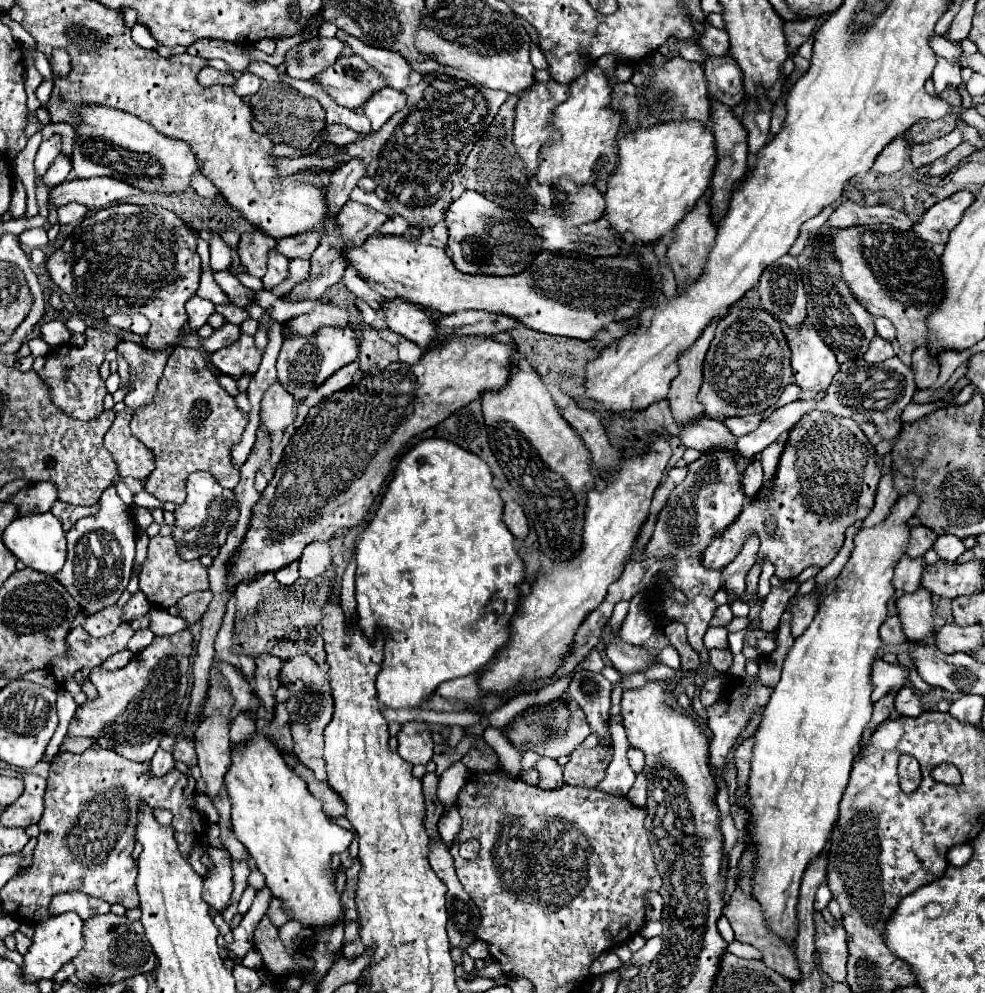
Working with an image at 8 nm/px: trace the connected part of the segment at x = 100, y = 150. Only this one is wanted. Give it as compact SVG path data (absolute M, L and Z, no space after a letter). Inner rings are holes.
M104 106L80 108L80 128L76 132L72 166L78 178L108 176L118 178L142 192L152 194L186 194L190 180L200 172L198 158L190 144L162 136L138 116Z

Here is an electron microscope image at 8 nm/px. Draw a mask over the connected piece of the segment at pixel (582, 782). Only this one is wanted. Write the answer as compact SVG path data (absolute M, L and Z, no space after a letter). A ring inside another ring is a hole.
M580 744L570 754L568 764L564 766L564 782L574 786L596 788L604 780L612 756L614 756L612 744L596 744L592 748Z

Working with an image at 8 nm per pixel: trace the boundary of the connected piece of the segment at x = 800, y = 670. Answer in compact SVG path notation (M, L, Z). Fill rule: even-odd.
M908 492L906 496L900 496L896 500L896 504L890 508L890 514L886 516L886 520L882 520L882 524L878 526L872 526L872 528L866 528L862 526L856 536L854 536L854 550L852 550L852 556L850 560L846 562L844 570L840 572L840 576L836 578L836 586L834 586L834 592L828 594L822 604L818 606L818 612L812 620L812 624L806 628L806 632L802 636L798 636L794 640L794 646L792 650L786 654L786 660L784 660L784 668L782 668L782 678L778 682L778 686L774 688L766 708L764 708L764 714L762 714L762 722L758 726L758 732L756 732L756 744L754 744L754 758L752 758L752 774L750 774L750 804L752 804L752 822L756 824L754 828L754 842L758 846L756 854L758 854L758 862L756 862L756 872L752 876L754 880L754 896L756 900L762 904L764 908L764 916L768 920L768 926L772 928L772 932L776 932L780 938L788 940L790 944L794 944L794 938L796 938L796 904L798 904L798 890L800 890L800 880L802 880L802 874L808 866L808 862L818 856L822 852L822 848L826 846L828 842L828 836L830 836L830 830L834 826L834 822L838 820L838 804L842 800L842 794L844 794L844 788L848 784L848 778L850 778L850 768L852 768L852 762L854 762L854 756L858 754L858 744L862 740L862 734L864 730L870 726L870 720L872 720L872 666L876 662L876 656L878 656L878 650L882 648L882 640L880 640L880 626L884 624L886 616L888 616L888 600L894 596L894 586L892 586L892 578L894 578L894 566L898 564L900 556L906 554L908 550L908 542L910 542L910 518L914 518L916 510L918 510L918 504L920 504L920 496L916 492Z

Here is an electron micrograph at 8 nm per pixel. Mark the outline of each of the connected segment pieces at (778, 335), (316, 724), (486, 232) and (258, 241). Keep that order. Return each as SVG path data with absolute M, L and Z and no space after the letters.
M734 308L716 328L716 336L704 360L704 382L698 402L714 420L760 414L772 408L792 380L790 348L780 324L762 308Z
M296 656L296 658L282 664L280 680L282 680L282 684L288 684L292 688L292 694L288 698L288 712L290 712L290 720L292 720L294 754L298 756L298 760L304 766L308 766L314 772L314 776L318 780L326 782L326 762L324 762L324 756L322 756L322 748L324 748L322 732L324 732L326 724L330 722L332 712L334 712L334 702L330 698L328 676L308 656Z
M474 190L464 192L448 206L446 226L450 234L448 248L452 252L452 262L456 270L464 274L512 276L524 272L542 250L542 238L528 222Z
M260 230L252 234L242 234L240 244L238 244L238 254L240 254L240 264L244 266L246 274L262 278L266 274L268 252L274 248L276 248L276 240L268 238Z

